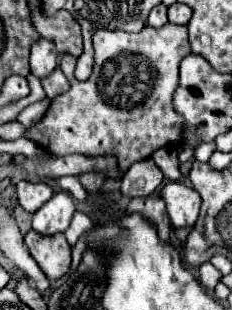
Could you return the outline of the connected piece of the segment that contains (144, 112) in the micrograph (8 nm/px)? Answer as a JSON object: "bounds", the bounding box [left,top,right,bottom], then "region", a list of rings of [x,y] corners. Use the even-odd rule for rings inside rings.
{"bounds":[25,24,191,172],"region":[[[165,24],[163,28],[147,26],[137,34],[97,30],[93,34],[93,46],[95,46],[95,68],[91,78],[82,82],[73,76],[75,58],[71,54],[63,54],[59,66],[67,76],[67,80],[71,82],[71,90],[51,100],[51,106],[45,112],[45,116],[33,122],[25,130],[25,138],[33,140],[37,146],[41,146],[47,152],[53,152],[55,156],[113,154],[119,160],[121,172],[127,172],[127,168],[133,162],[149,158],[159,148],[181,144],[183,142],[181,118],[173,108],[173,92],[177,90],[179,84],[179,62],[187,54],[191,54],[187,40],[187,26],[177,26],[177,24]]]}

